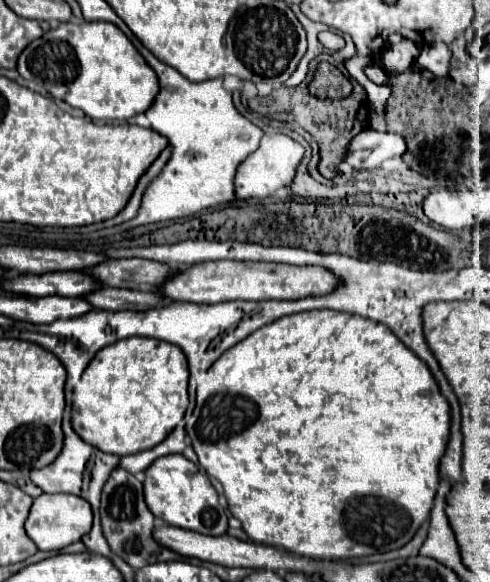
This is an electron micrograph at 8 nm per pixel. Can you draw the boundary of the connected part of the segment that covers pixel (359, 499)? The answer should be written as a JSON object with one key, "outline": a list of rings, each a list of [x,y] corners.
{"outline":[[[323,309],[281,317],[227,349],[197,385],[197,401],[185,423],[185,439],[189,437],[189,443],[199,457],[199,465],[207,475],[215,477],[223,485],[229,511],[241,521],[243,531],[251,541],[283,547],[285,551],[311,559],[353,559],[407,545],[421,523],[429,517],[435,485],[439,485],[439,457],[443,455],[443,445],[447,445],[449,421],[451,415],[447,413],[447,401],[443,401],[431,371],[391,333],[391,329],[387,329],[387,325],[359,315]]]}

